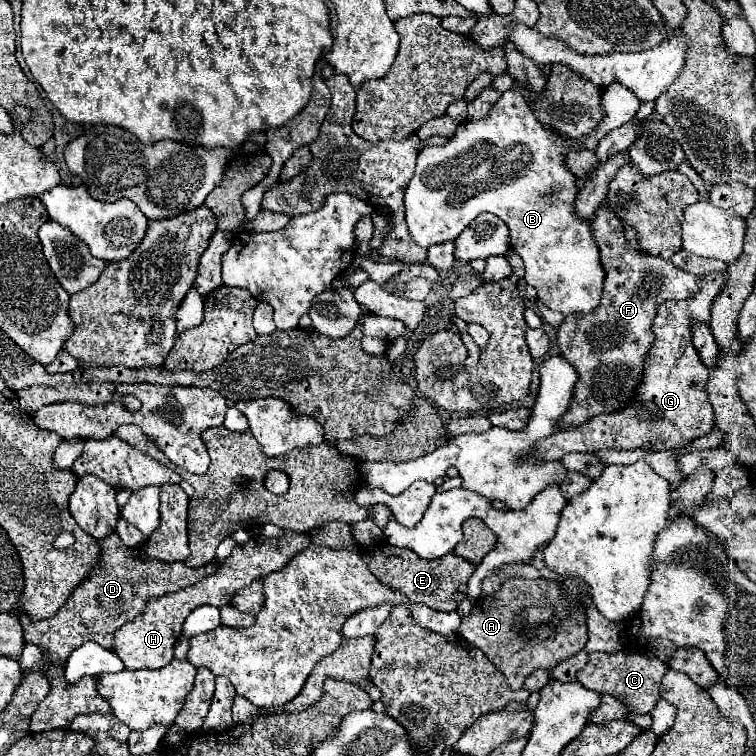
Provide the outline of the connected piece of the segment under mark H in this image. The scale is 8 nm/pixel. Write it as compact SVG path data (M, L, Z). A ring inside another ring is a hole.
M285 531L285 535L281 539L267 539L263 535L253 535L249 539L249 543L237 545L225 561L219 561L217 573L213 573L213 575L201 579L199 583L189 585L177 593L151 599L151 603L147 603L143 613L139 613L133 621L121 625L115 631L113 651L119 655L119 659L125 663L127 669L161 669L161 667L165 667L167 663L173 661L175 641L181 637L183 623L193 609L197 609L201 605L213 605L213 607L227 605L231 601L231 597L237 593L237 589L249 585L257 577L265 577L273 571L279 571L295 555L305 551L305 547L309 547L309 545L311 545L311 537L305 533Z

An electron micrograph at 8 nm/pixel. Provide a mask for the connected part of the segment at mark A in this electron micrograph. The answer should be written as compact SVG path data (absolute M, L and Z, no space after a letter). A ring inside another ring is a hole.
M509 579L503 583L503 587L497 591L493 599L477 599L475 601L475 611L471 613L469 619L465 619L459 627L459 633L479 647L493 665L503 671L509 689L519 691L525 677L533 673L535 669L547 669L555 667L559 661L579 653L583 645L587 643L587 623L585 623L585 611L579 609L569 609L565 601L561 599L561 587L555 579ZM529 603L553 603L553 607L559 611L561 625L553 641L549 643L535 643L529 645L525 639L521 639L513 627L517 611L523 611L523 607L529 607Z

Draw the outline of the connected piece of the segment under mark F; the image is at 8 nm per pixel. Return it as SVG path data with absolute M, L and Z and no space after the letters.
M599 207L591 227L607 273L605 289L599 311L581 315L579 319L565 319L557 331L561 355L567 357L579 373L571 407L563 415L559 429L569 429L599 413L611 413L625 407L641 379L643 357L653 345L651 323L657 305L667 299L691 299L693 291L697 293L701 287L699 275L679 271L671 261L631 251L627 239L623 239L621 223L613 213Z

